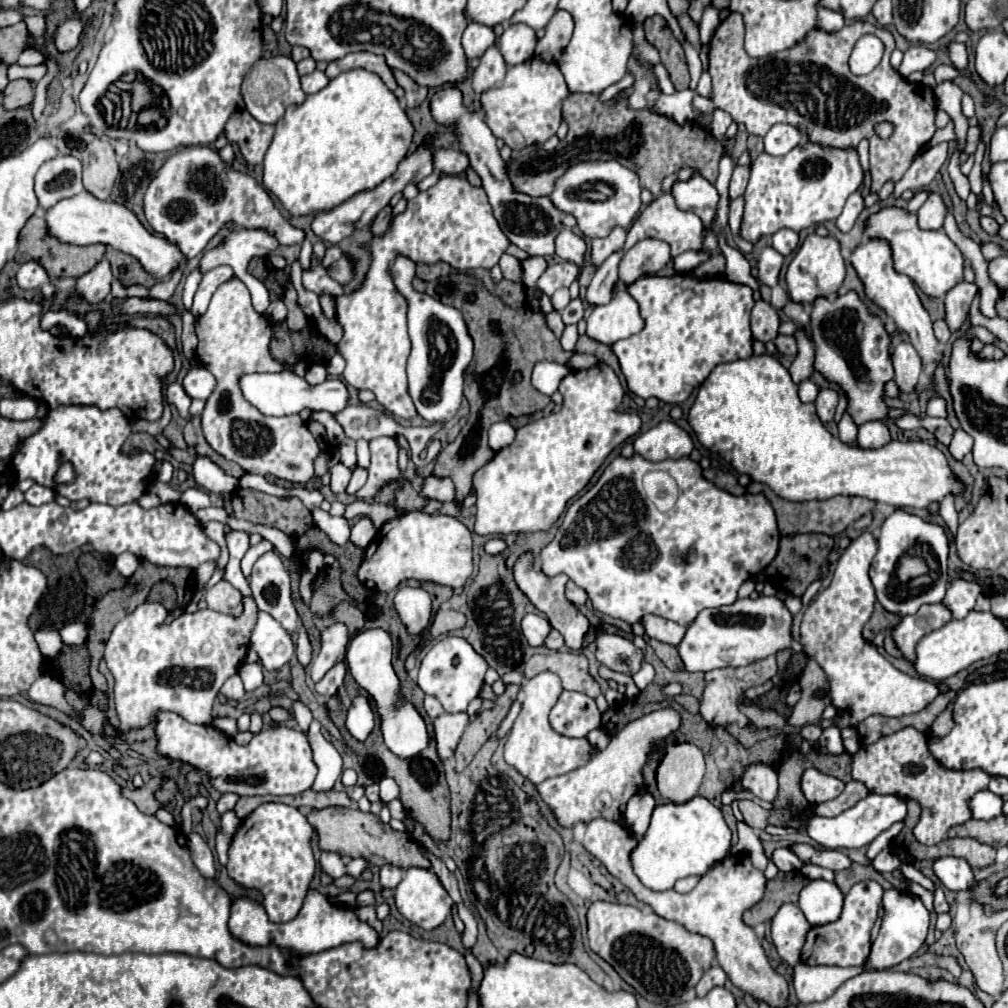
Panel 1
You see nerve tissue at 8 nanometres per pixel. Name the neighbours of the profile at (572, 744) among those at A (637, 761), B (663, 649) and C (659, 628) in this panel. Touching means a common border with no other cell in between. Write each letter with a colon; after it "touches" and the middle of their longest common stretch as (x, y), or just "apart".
A: touches (568, 771)
B: apart
C: apart

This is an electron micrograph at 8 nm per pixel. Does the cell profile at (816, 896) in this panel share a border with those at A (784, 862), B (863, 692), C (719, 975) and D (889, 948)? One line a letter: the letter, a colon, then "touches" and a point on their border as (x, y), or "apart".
A: apart
B: apart
C: apart
D: apart

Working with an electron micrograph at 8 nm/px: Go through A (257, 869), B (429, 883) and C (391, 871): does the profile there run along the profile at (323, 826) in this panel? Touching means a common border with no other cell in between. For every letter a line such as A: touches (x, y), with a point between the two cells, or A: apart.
A: touches (309, 822)
B: touches (417, 866)
C: touches (393, 865)

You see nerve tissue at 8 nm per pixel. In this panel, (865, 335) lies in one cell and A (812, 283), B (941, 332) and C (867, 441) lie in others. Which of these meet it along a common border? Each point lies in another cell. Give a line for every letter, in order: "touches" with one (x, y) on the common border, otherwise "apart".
A: touches (822, 295)
B: apart
C: touches (871, 420)

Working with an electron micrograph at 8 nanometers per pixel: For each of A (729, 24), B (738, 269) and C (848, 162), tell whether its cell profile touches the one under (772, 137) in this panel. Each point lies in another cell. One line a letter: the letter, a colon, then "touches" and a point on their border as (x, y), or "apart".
A: touches (786, 123)
B: apart
C: touches (784, 153)

